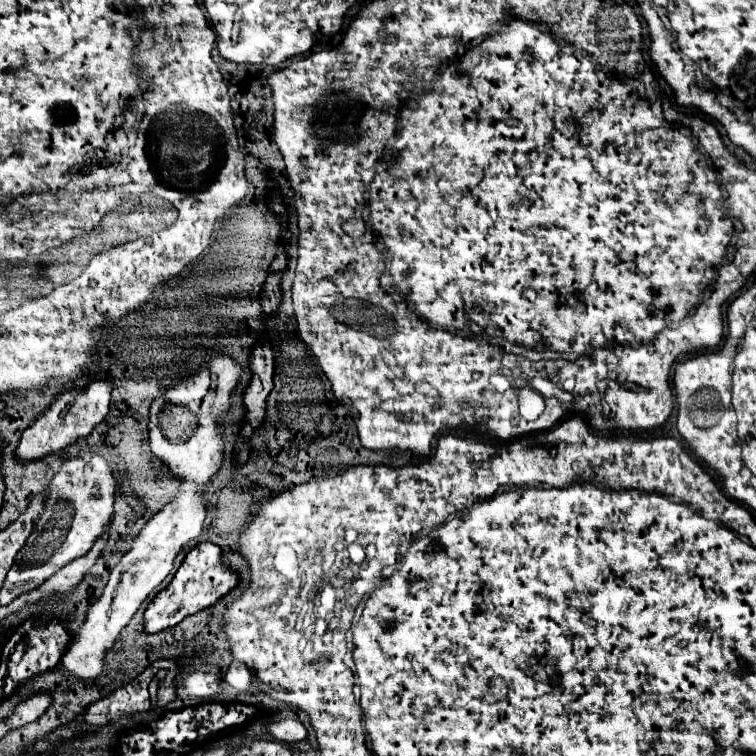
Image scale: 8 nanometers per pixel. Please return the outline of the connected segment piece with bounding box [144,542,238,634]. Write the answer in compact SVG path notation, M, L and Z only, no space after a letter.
M202 542L196 544L184 558L180 570L176 572L176 576L172 578L172 582L158 592L158 596L148 604L146 612L144 612L144 632L162 632L166 628L176 626L178 622L182 622L186 616L212 606L218 598L226 596L236 584L238 584L238 576L222 566L222 550L210 542Z

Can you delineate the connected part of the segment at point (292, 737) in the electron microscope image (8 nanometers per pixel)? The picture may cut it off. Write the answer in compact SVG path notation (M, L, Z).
M284 718L284 720L276 720L276 722L268 722L266 732L270 736L274 736L276 740L286 742L286 744L300 742L306 738L306 728L296 718Z

